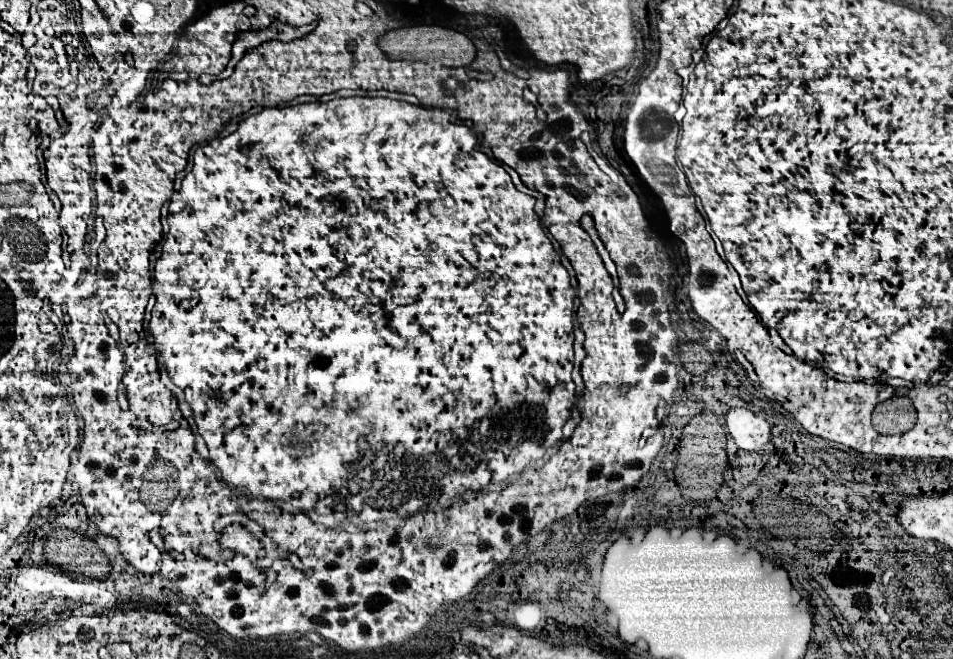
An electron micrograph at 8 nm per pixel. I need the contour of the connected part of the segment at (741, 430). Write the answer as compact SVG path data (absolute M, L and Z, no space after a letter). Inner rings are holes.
M729 409L723 413L723 417L727 433L743 451L757 451L771 439L769 423L763 417L751 413L749 409Z

